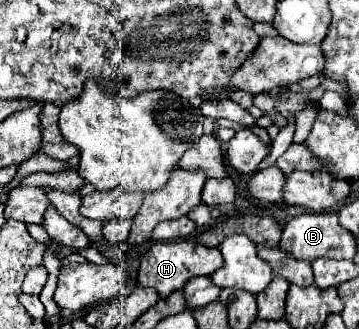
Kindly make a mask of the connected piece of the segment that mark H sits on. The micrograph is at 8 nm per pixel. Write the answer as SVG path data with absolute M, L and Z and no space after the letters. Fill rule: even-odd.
M179 240L179 242L157 242L141 260L139 268L139 284L143 288L153 288L159 292L161 298L167 298L171 292L181 290L187 280L195 276L211 276L215 270L223 266L223 256L219 248L205 248L193 240Z

